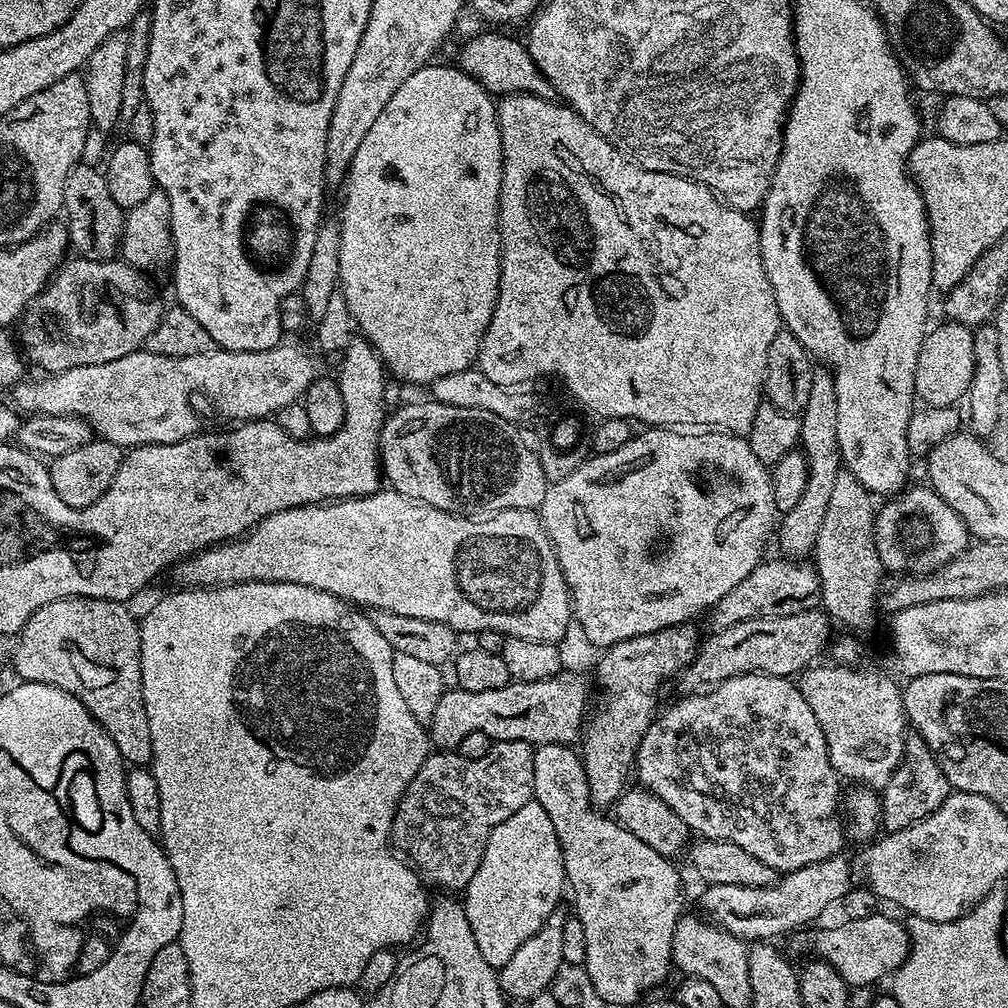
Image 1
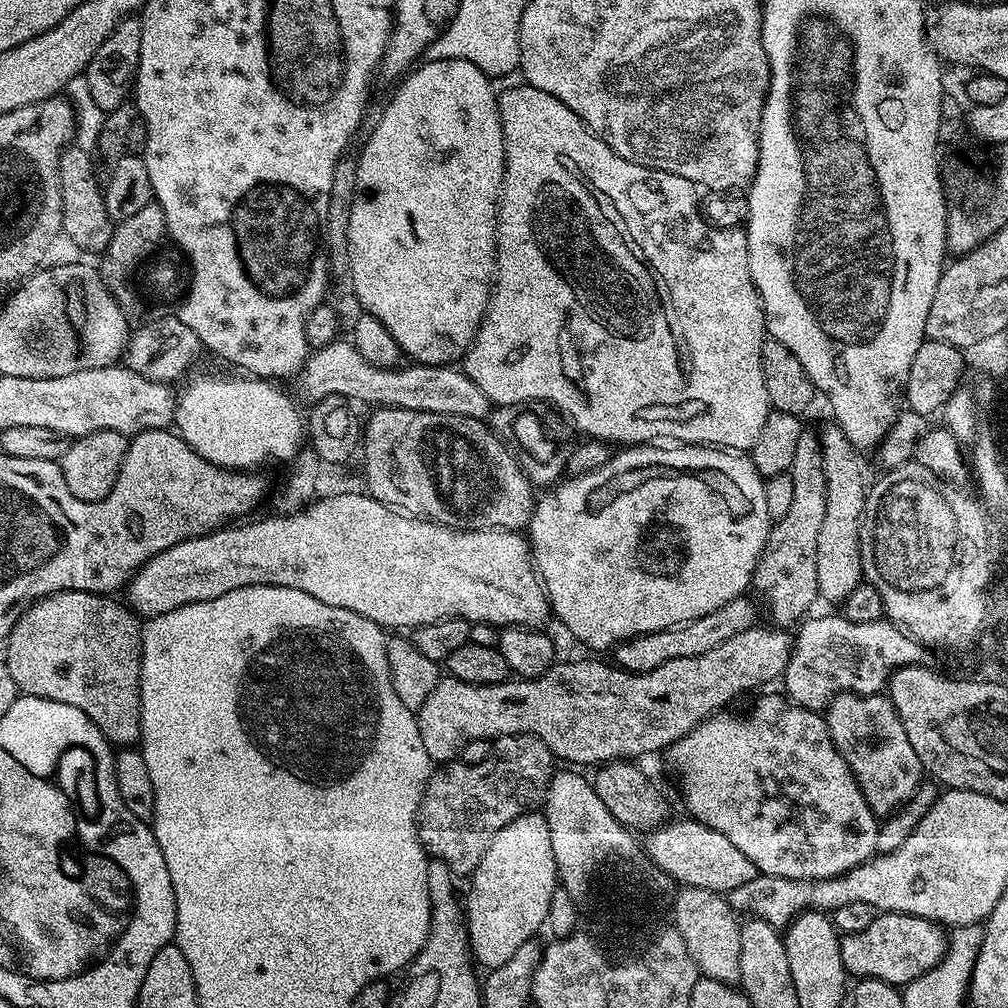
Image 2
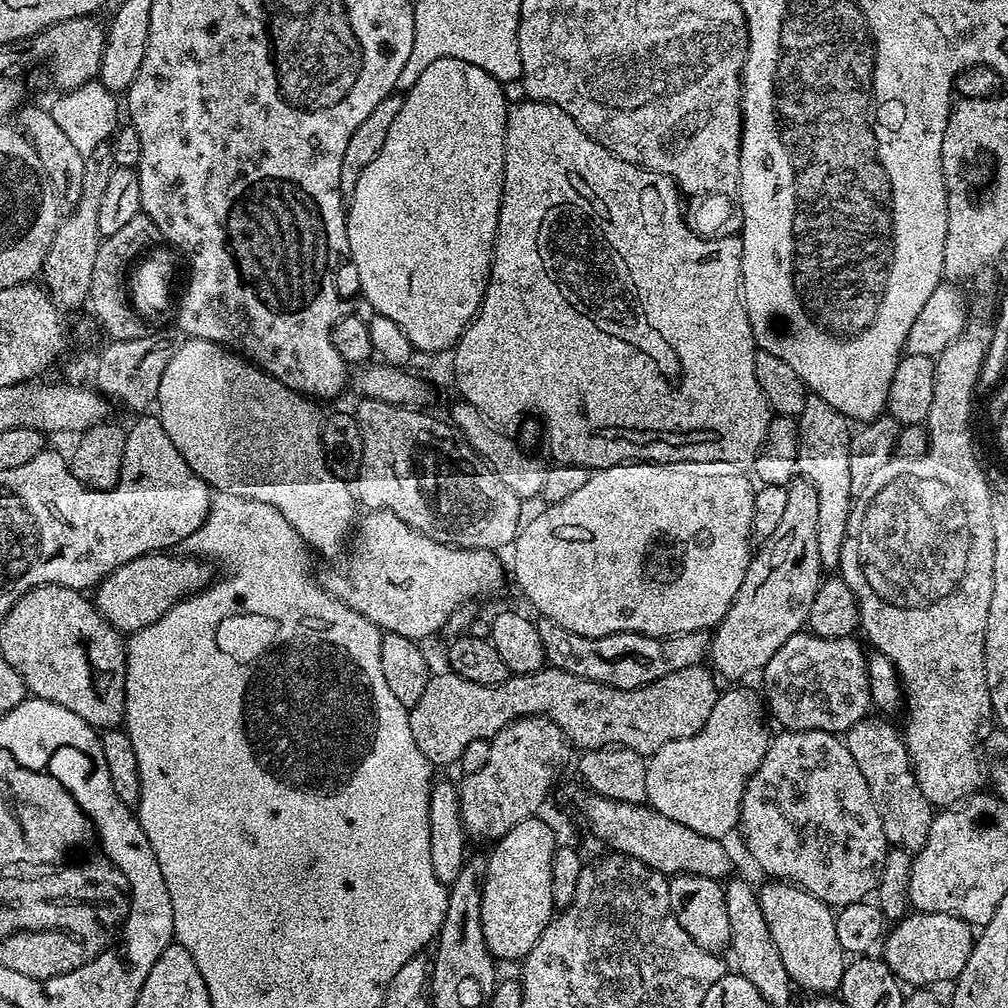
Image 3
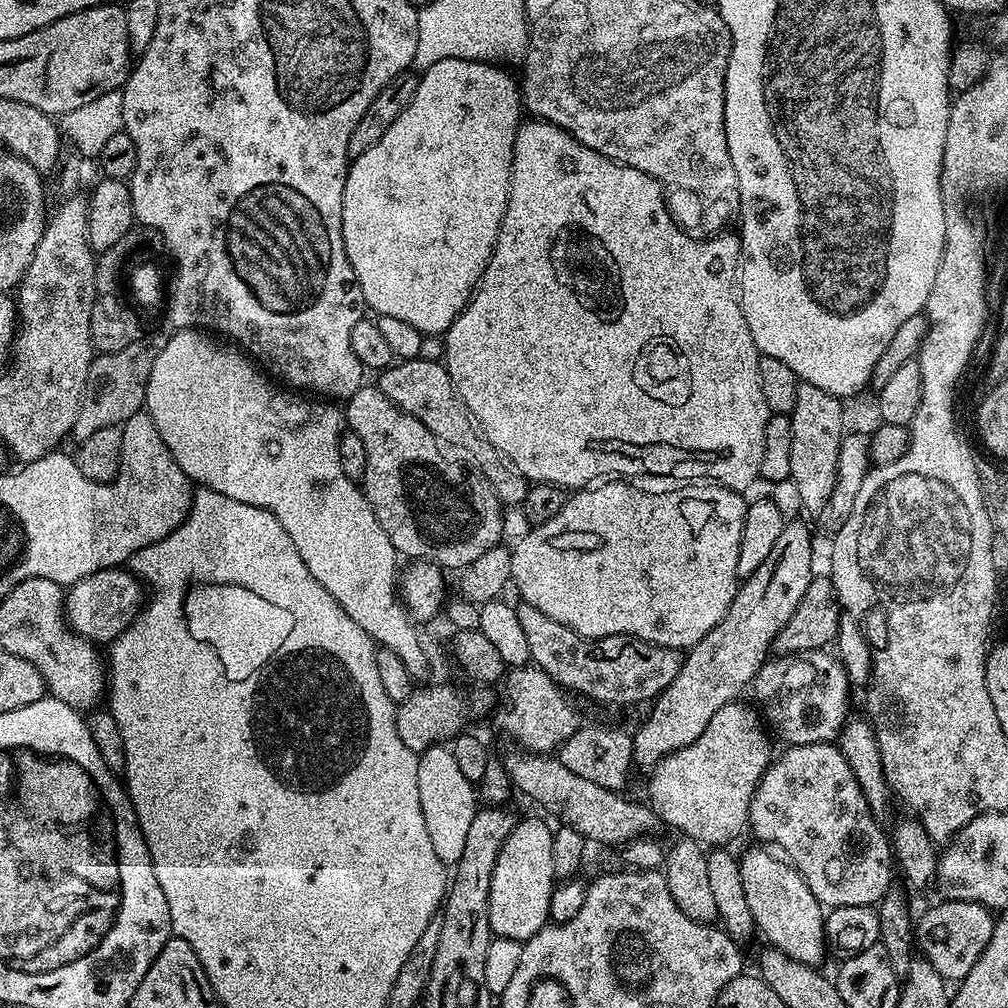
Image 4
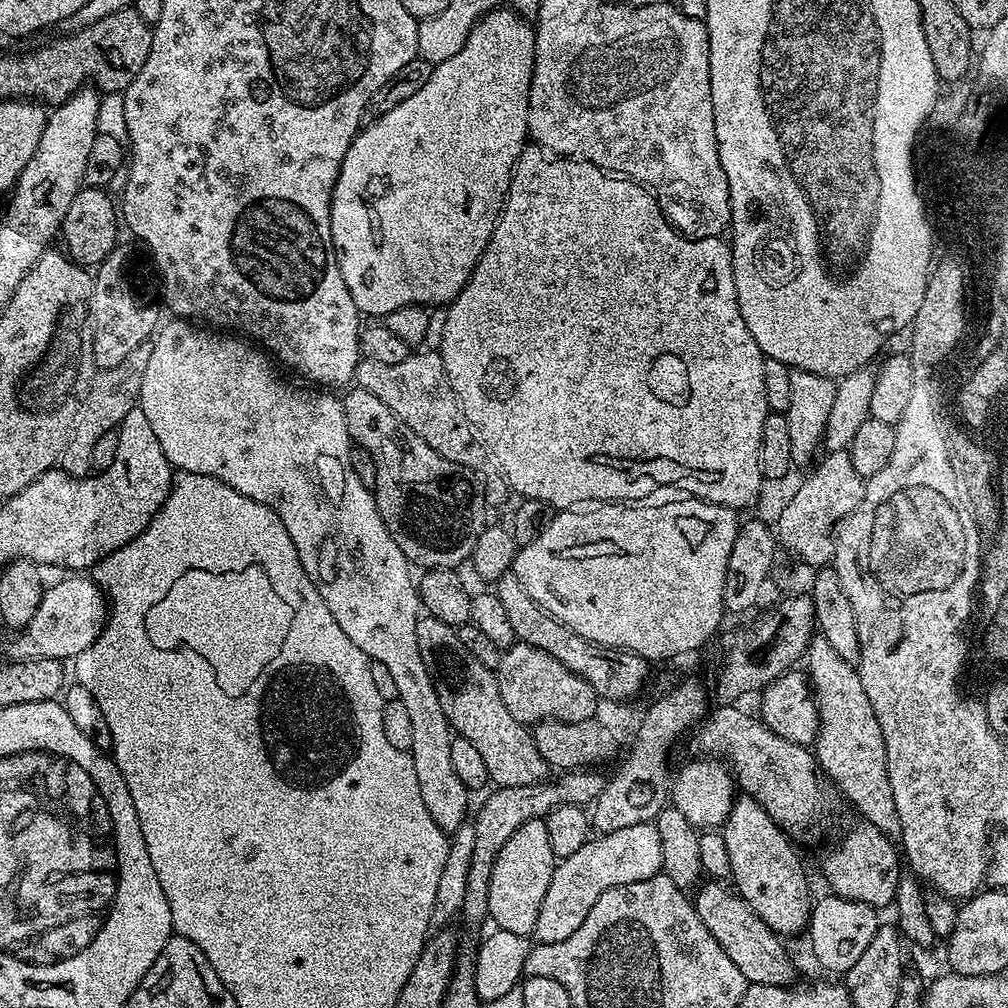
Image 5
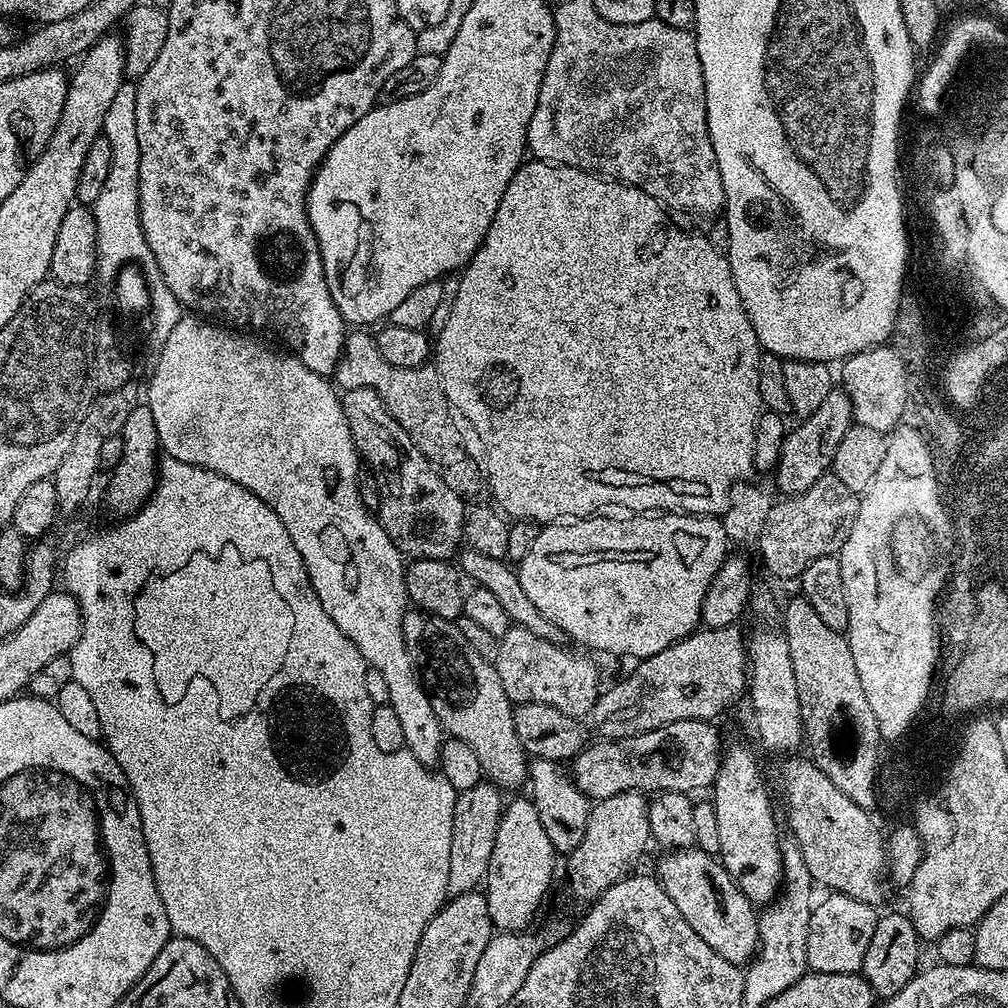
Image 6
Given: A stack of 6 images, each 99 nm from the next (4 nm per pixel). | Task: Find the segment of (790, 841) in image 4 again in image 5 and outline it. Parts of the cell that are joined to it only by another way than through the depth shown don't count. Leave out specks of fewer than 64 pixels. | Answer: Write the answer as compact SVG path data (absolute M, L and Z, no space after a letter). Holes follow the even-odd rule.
M867 822L857 823L857 828L852 828L844 836L840 848L836 848L824 860L824 880L829 884L831 891L835 895L869 904L872 908L883 910L884 907L891 905L896 899L898 882L902 871L902 856L898 851L897 845L893 841L887 840L874 825Z

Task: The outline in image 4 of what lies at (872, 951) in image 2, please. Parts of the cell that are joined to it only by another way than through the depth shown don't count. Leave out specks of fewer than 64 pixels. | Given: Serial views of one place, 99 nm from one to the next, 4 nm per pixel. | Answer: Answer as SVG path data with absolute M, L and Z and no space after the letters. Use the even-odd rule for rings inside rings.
M945 899L943 903L934 905L921 920L915 921L914 944L924 959L930 962L930 966L944 976L945 981L959 982L966 978L966 974L970 974L974 962L978 962L990 942L994 916L989 909L974 902Z

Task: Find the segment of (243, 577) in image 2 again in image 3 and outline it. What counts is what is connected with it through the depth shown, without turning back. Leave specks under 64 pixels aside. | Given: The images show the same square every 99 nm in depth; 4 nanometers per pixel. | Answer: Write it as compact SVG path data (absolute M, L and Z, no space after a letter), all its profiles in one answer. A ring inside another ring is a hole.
M368 510L359 517L358 523L355 525L354 531L350 536L350 548L352 544L352 553L348 556L348 565L345 566L344 572L328 572L322 579L322 587L325 592L331 594L336 600L342 601L346 606L350 606L358 614L362 614L366 618L370 618L370 622L374 622L384 632L393 632L394 634L402 634L406 638L417 642L424 642L427 636L432 636L435 632L439 633L446 621L450 618L450 614L456 608L462 607L465 602L476 602L481 598L479 596L492 596L504 584L504 576L506 580L506 568L500 565L500 560L495 551L491 548L454 548L451 544L443 544L442 542L434 542L434 538L426 538L426 534L422 534L418 530L414 530L410 526L406 526L406 522L402 522L393 512L382 512L379 510ZM154 552L150 556L139 556L122 566L118 566L109 576L105 576L94 589L94 603L96 609L115 626L121 634L135 634L146 626L158 622L169 612L180 600L187 600L204 591L213 583L212 568L204 560L195 560L192 556L172 556L176 554L165 554Z

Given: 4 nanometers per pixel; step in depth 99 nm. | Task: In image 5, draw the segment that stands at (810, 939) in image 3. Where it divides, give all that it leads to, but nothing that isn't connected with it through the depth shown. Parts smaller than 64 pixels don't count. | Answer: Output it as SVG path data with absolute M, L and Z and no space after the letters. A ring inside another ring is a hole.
M743 794L735 797L722 831L726 838L726 850L730 854L730 880L735 891L752 907L754 914L758 914L758 918L762 918L762 922L770 926L772 932L803 933L808 926L813 901L808 900L808 876L804 873L804 864L800 861L799 854L792 849L793 841L788 833L774 822L774 818L770 818L768 811L753 796Z

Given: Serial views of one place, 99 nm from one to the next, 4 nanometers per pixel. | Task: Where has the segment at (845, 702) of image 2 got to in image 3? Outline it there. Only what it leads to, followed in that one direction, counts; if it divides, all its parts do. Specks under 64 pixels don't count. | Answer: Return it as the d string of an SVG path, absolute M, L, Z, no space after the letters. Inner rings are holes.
M872 719L859 720L853 728L848 729L846 743L854 762L858 762L858 770L862 770L862 778L866 778L866 786L870 786L870 798L874 798L874 806L878 806L882 834L886 834L889 845L915 854L926 842L934 808L918 786L901 729L884 720Z

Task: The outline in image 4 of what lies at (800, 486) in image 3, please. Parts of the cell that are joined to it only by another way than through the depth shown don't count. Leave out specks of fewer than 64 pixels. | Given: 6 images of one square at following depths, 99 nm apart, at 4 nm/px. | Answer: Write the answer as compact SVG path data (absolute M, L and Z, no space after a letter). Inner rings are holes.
M789 519L766 562L754 574L743 577L722 622L702 642L687 649L674 682L651 701L648 717L632 736L632 758L637 769L652 770L661 759L694 742L710 718L751 685L766 662L774 638L802 602L813 575L812 532L802 521Z

